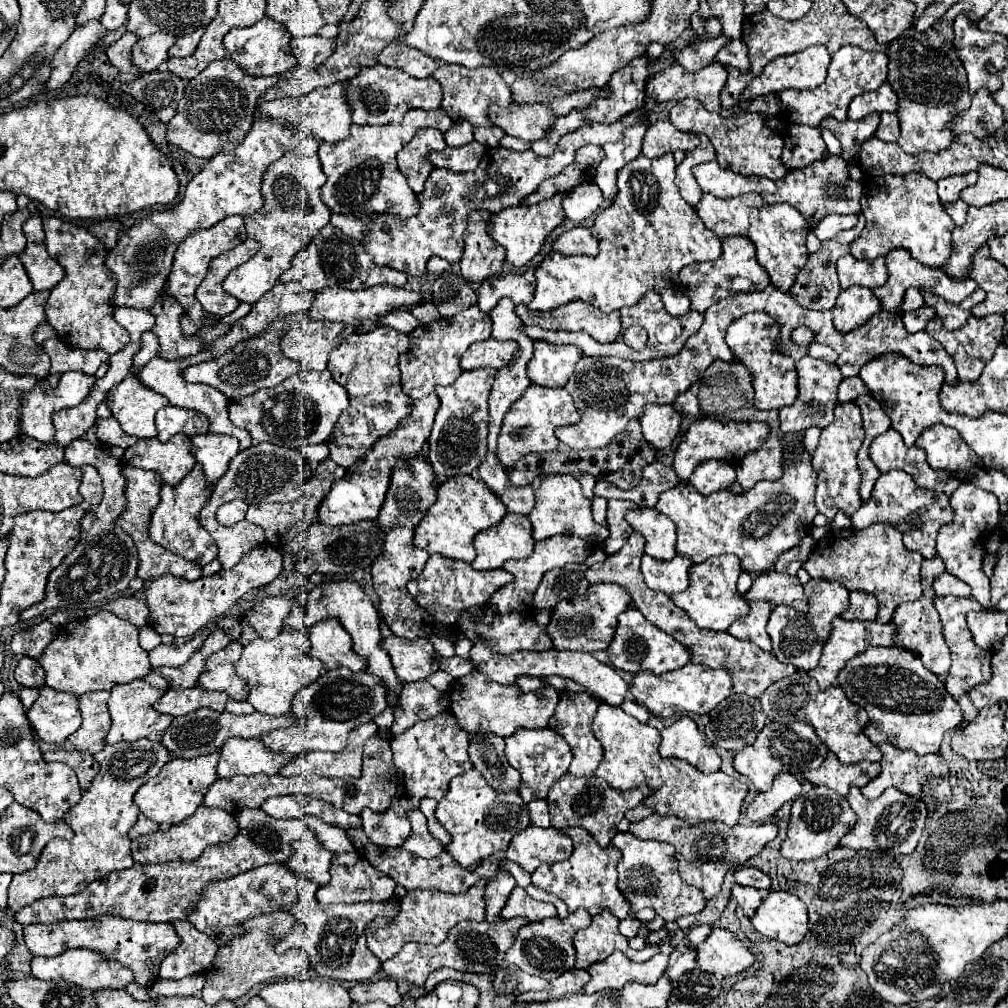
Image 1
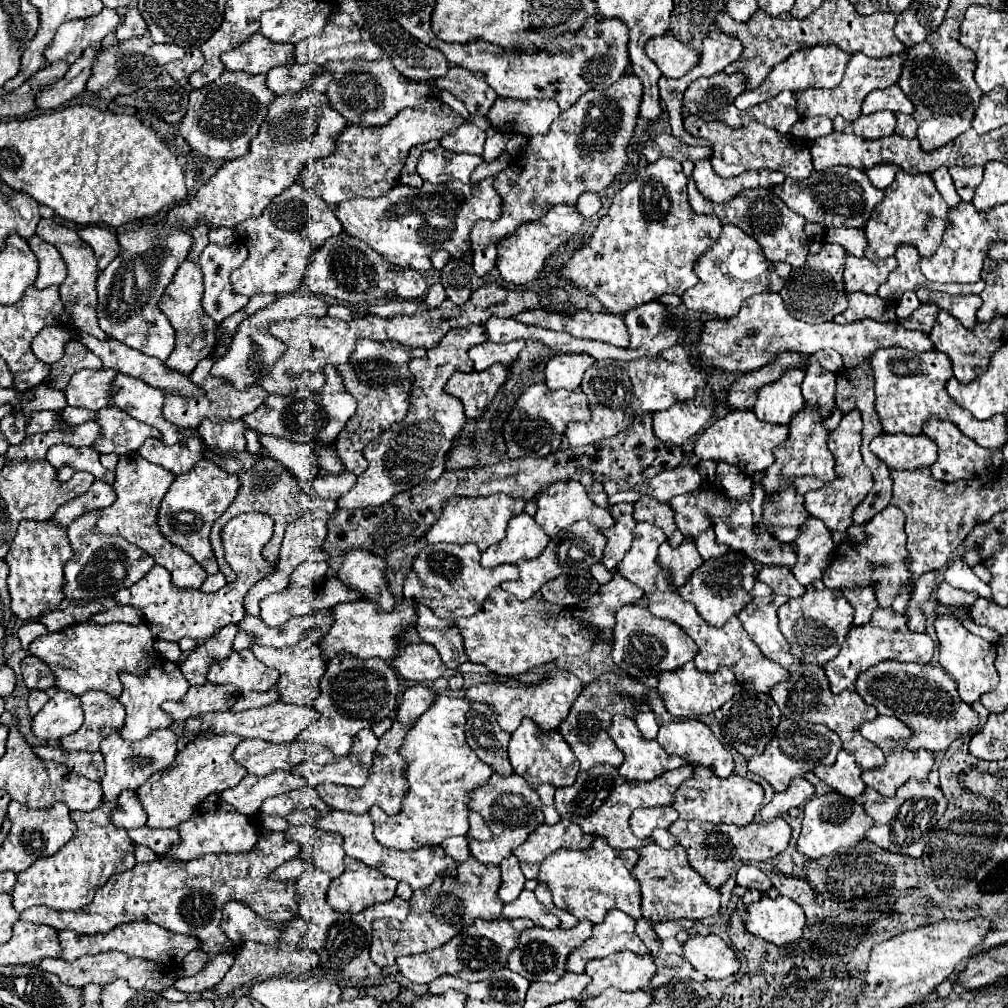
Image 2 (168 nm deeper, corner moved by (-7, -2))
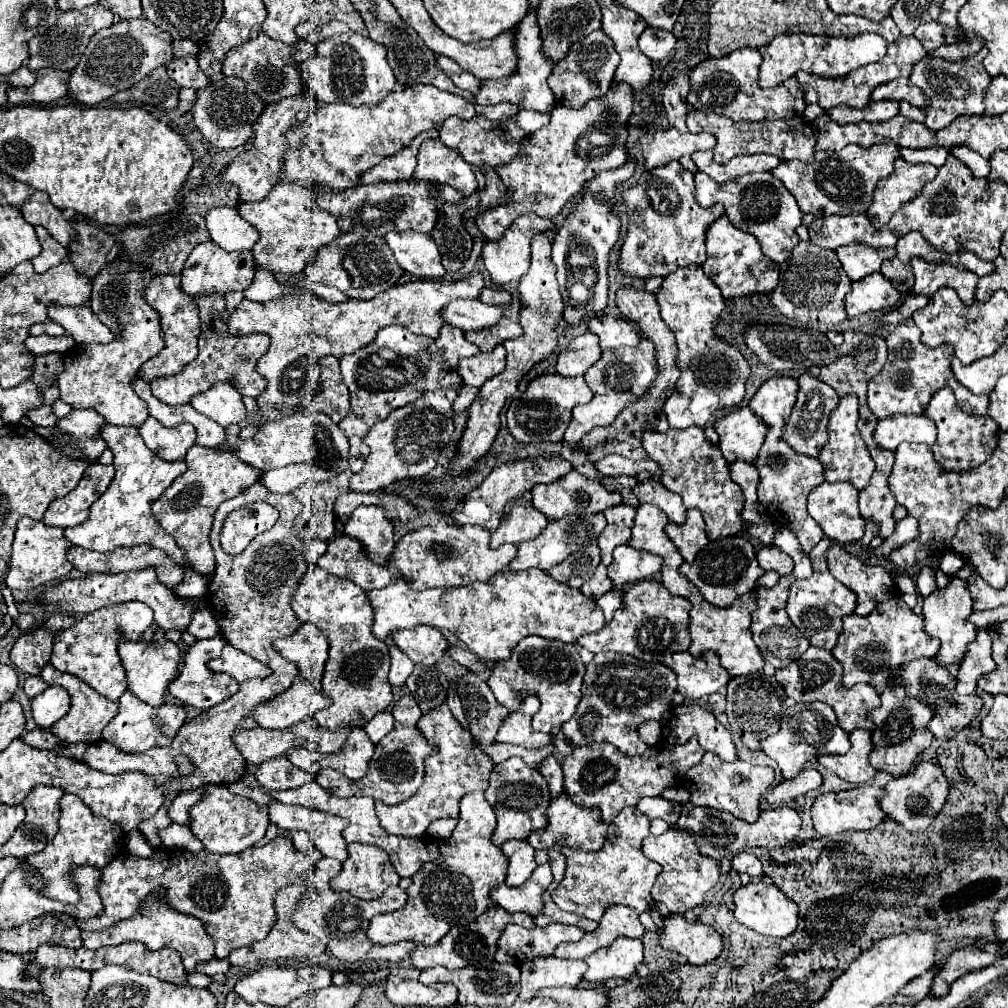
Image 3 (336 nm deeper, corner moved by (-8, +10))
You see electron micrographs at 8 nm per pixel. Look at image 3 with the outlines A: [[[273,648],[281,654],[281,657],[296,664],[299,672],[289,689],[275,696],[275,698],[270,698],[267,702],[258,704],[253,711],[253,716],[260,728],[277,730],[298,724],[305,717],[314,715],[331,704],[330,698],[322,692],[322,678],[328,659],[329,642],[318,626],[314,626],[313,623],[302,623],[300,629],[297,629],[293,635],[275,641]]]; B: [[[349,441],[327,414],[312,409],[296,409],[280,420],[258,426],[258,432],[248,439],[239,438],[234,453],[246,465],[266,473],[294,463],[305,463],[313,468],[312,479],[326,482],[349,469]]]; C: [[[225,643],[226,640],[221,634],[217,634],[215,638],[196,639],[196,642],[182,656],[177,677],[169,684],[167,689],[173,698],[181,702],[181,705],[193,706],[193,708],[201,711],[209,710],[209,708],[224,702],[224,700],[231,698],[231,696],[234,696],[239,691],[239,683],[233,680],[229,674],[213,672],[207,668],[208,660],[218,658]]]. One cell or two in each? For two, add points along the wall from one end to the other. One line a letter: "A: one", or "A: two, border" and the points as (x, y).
A: two, border (299, 675), (310, 682), (321, 690)
B: one
C: one

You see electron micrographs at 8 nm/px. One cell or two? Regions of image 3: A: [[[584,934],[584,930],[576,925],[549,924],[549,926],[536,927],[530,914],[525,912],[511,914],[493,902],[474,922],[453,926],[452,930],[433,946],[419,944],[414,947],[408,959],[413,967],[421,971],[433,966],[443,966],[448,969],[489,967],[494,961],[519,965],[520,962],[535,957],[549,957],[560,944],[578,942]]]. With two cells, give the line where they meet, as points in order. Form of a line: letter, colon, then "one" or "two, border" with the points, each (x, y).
A: two, border (535, 927), (528, 928), (515, 922), (509, 923), (500, 932), (496, 940), (494, 960)

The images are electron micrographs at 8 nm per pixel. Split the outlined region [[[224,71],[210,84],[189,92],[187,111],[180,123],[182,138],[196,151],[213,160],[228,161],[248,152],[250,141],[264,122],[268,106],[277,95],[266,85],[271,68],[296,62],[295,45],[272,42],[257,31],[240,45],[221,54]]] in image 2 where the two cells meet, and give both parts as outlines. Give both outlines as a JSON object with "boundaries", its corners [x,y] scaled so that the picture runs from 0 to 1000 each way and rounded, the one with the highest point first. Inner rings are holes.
{"boundaries":[[[[255,31],[234,48],[220,53],[219,59],[223,69],[266,74],[269,67],[294,62],[294,49],[291,44],[270,42]]],[[[222,68],[216,78],[188,91],[185,113],[178,121],[179,133],[194,150],[194,153],[219,160],[237,157],[246,151],[248,140],[255,135],[255,130],[257,130],[259,122],[262,121],[263,113],[266,112],[266,105],[274,96],[275,94],[264,84],[264,74],[246,74],[243,71]]]]}

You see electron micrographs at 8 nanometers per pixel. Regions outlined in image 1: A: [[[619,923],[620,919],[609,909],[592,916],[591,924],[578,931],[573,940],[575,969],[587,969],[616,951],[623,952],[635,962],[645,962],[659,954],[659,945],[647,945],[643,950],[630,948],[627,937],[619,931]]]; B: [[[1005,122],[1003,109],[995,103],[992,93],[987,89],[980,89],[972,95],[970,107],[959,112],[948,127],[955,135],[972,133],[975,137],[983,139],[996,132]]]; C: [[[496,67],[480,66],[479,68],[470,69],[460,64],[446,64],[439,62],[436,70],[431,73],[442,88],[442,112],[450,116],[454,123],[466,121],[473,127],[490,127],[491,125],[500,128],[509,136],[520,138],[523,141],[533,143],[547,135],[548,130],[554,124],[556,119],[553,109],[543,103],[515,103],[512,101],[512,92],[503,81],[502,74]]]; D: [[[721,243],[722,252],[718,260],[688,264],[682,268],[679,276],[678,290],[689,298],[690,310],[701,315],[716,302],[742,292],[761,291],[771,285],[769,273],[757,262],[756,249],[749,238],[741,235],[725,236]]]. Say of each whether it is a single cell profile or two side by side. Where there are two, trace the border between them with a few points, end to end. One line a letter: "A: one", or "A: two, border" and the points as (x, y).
A: one
B: one
C: two, border (512, 103), (505, 105), (491, 104), (487, 109), (490, 125)
D: one

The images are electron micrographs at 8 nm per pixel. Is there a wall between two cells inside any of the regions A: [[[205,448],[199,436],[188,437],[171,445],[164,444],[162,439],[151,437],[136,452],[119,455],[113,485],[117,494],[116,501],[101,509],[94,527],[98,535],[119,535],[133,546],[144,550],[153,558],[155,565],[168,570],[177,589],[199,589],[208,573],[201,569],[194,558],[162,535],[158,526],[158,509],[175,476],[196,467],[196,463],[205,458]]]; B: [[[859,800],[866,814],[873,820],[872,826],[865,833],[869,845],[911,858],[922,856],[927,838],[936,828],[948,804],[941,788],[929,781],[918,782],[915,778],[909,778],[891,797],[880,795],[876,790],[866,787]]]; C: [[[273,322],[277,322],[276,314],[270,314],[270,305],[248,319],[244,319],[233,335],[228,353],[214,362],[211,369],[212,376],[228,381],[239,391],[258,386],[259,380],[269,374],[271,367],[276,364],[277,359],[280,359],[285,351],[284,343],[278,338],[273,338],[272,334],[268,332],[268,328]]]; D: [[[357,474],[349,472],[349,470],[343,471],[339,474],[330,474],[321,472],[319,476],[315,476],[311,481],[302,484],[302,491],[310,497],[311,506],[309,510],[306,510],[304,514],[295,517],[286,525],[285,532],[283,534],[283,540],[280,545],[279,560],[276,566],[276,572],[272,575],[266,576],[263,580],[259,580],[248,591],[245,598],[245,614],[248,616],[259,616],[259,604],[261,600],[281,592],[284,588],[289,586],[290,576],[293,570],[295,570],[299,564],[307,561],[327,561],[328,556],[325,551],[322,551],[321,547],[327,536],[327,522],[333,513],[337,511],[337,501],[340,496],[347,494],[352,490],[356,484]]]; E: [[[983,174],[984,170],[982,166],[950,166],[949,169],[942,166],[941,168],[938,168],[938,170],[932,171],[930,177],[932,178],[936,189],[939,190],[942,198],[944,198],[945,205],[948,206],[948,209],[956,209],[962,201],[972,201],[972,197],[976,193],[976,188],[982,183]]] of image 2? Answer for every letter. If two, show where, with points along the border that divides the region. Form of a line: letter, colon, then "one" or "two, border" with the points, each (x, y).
A: two, border (137, 451), (142, 457), (167, 469), (174, 477)
B: one
C: one
D: one
E: two, border (949, 169), (948, 172), (953, 186), (957, 195), (962, 200)

